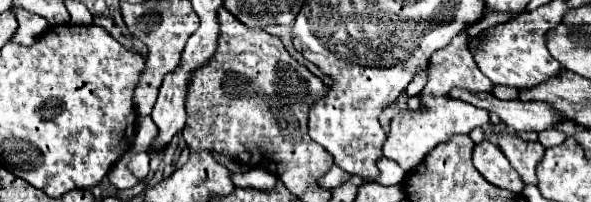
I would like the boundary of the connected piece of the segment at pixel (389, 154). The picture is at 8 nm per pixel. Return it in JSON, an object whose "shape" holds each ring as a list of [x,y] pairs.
{"shape":[[[469,27],[463,33],[455,35],[455,39],[445,47],[435,51],[427,69],[427,85],[419,93],[421,111],[405,111],[391,119],[389,137],[383,145],[383,155],[387,159],[397,161],[405,171],[415,169],[421,159],[437,145],[453,135],[469,135],[473,129],[489,123],[489,111],[475,107],[471,103],[463,103],[459,99],[451,99],[451,89],[467,89],[473,93],[491,93],[493,83],[479,71],[471,51],[469,51]]]}

